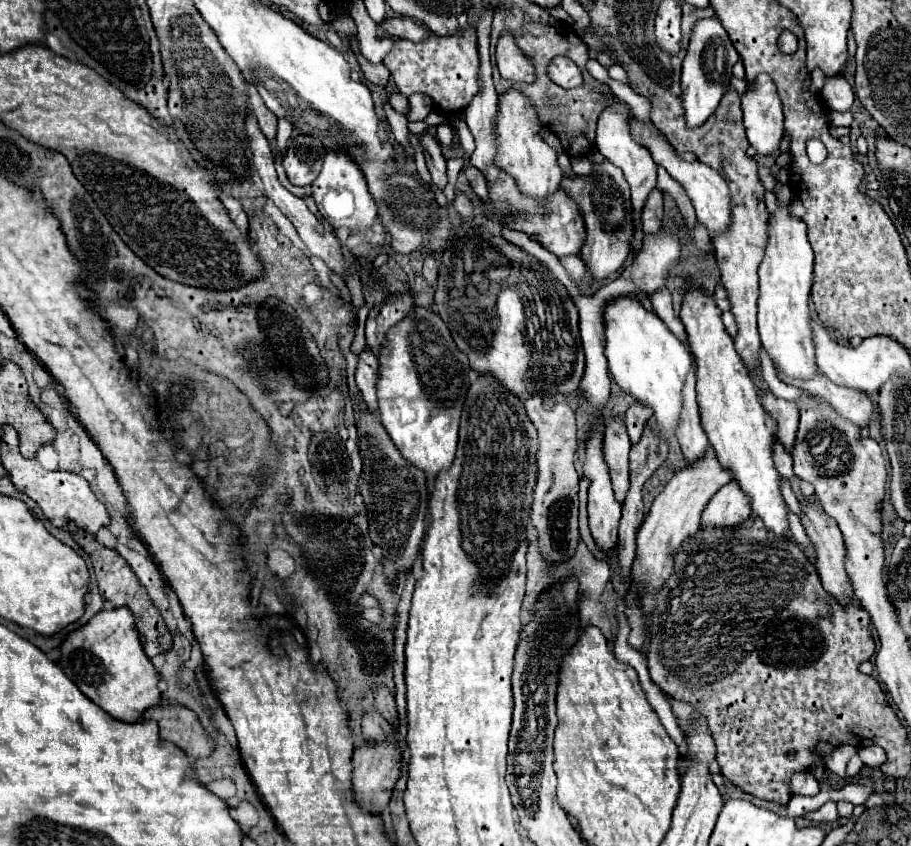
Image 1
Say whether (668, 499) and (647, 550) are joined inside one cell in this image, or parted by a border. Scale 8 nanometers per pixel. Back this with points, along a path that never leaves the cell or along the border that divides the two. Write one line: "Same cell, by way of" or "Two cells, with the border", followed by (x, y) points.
Same cell, by way of (652, 547)

